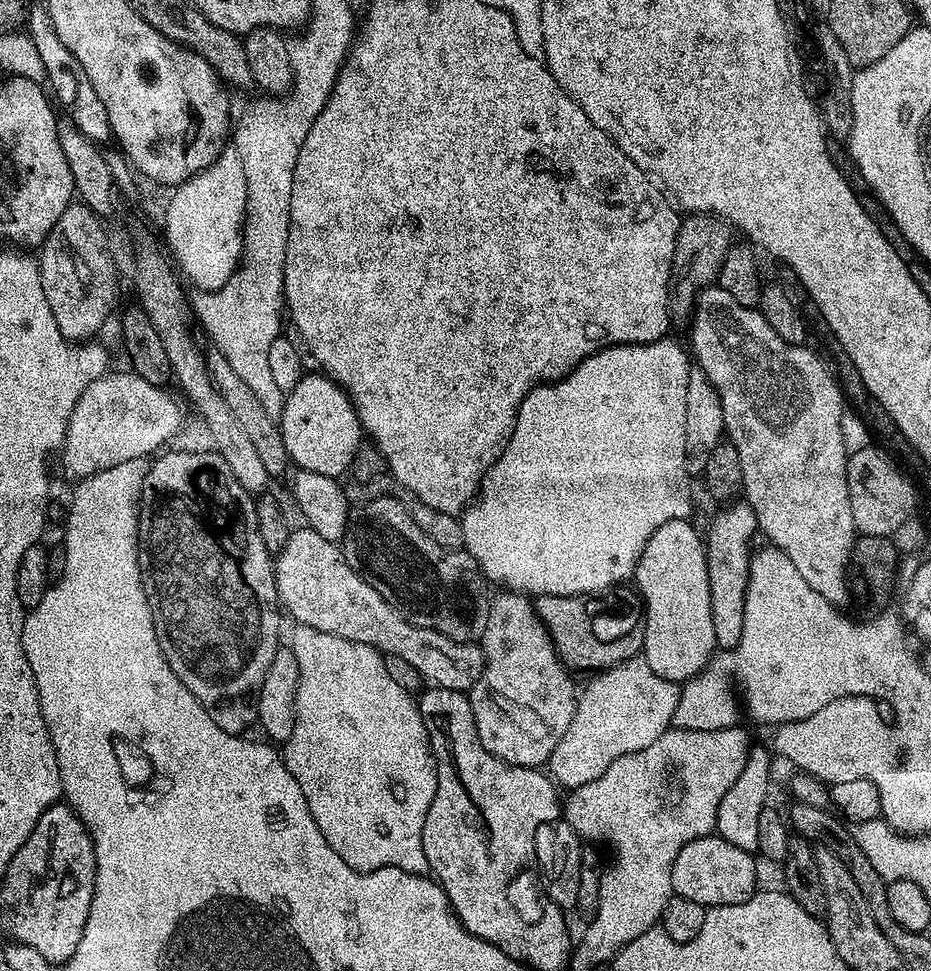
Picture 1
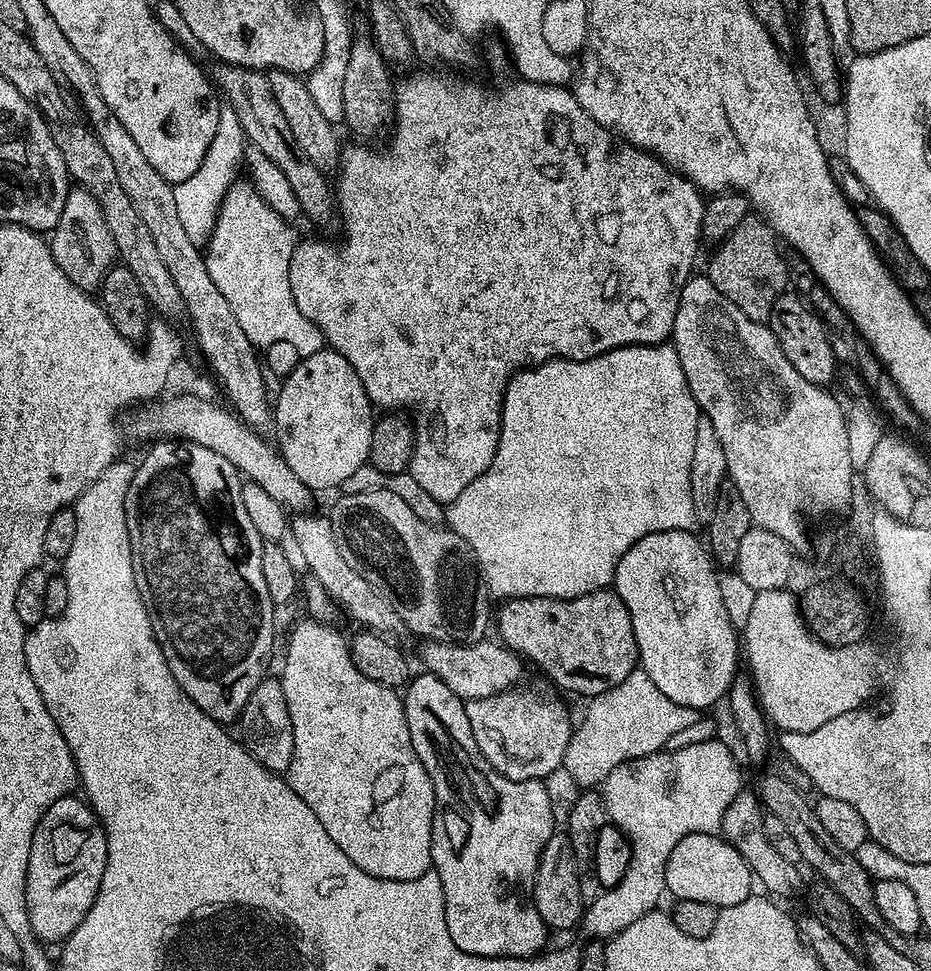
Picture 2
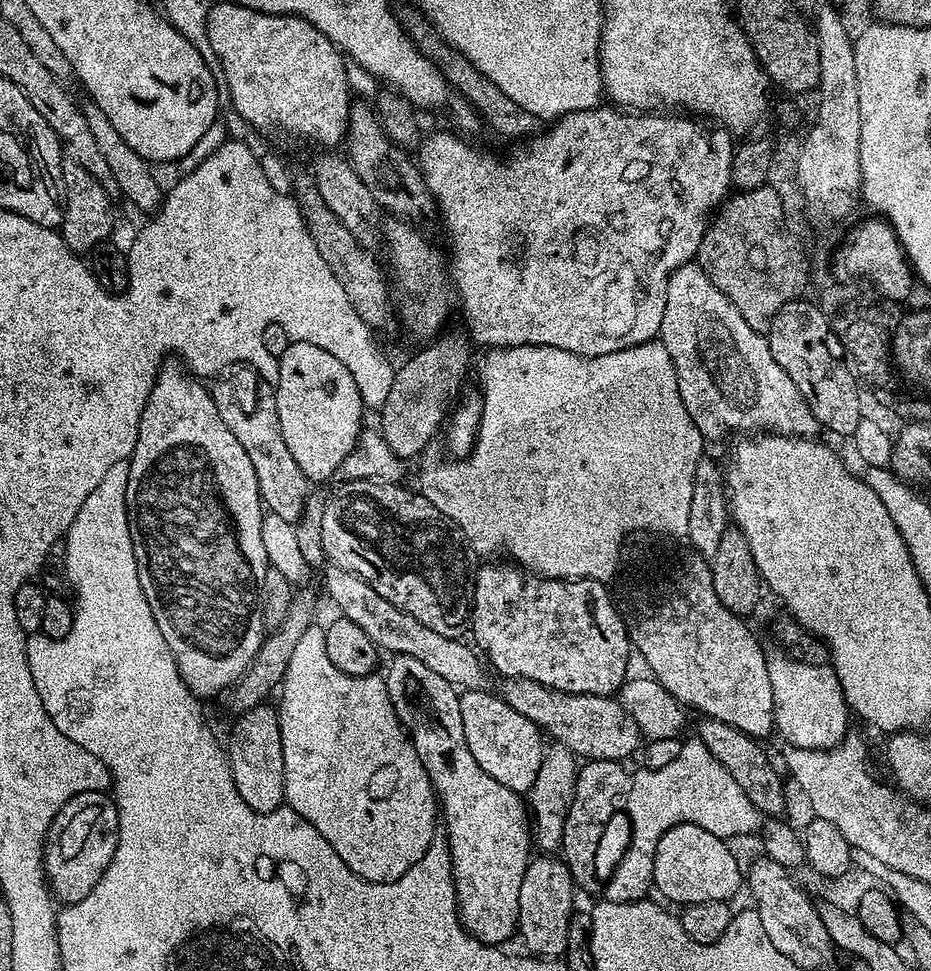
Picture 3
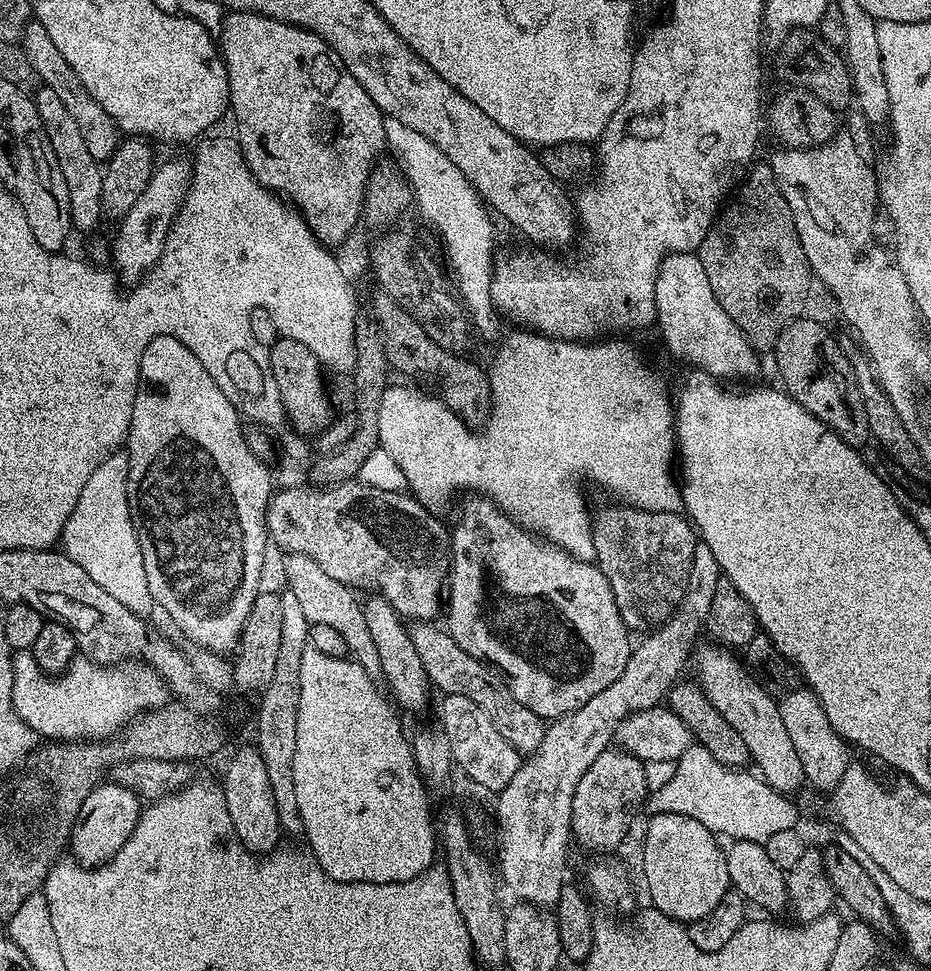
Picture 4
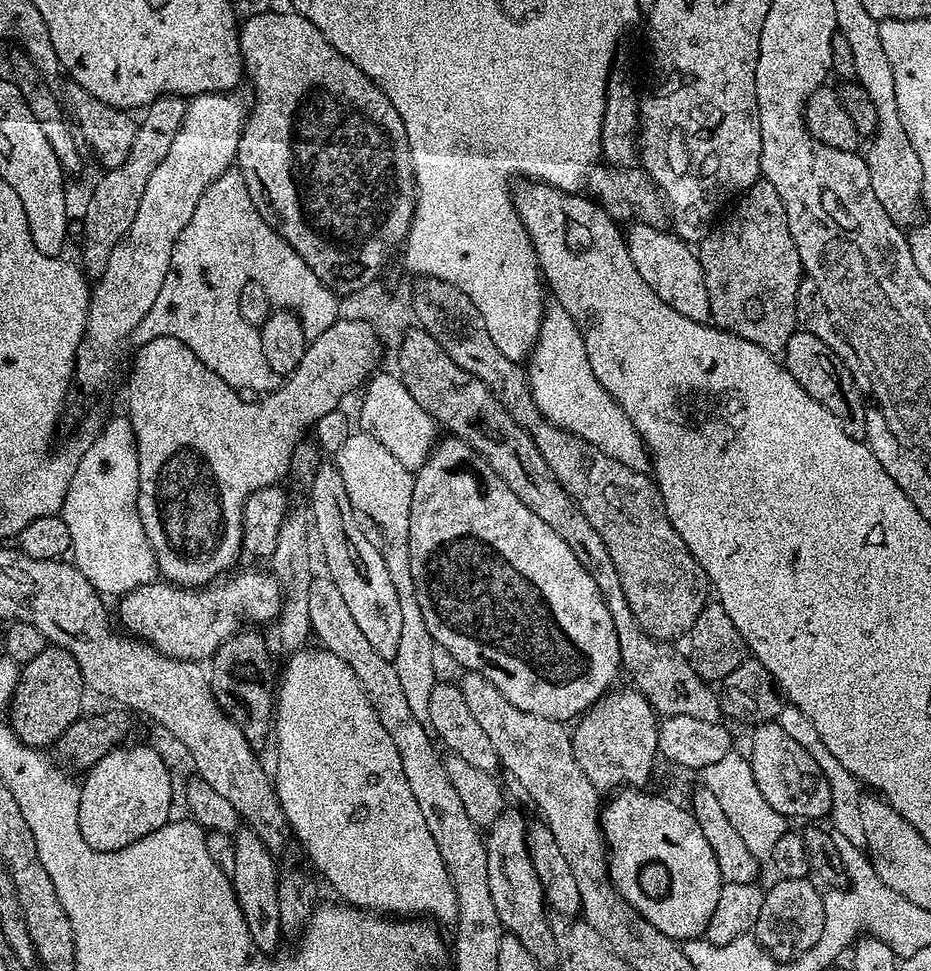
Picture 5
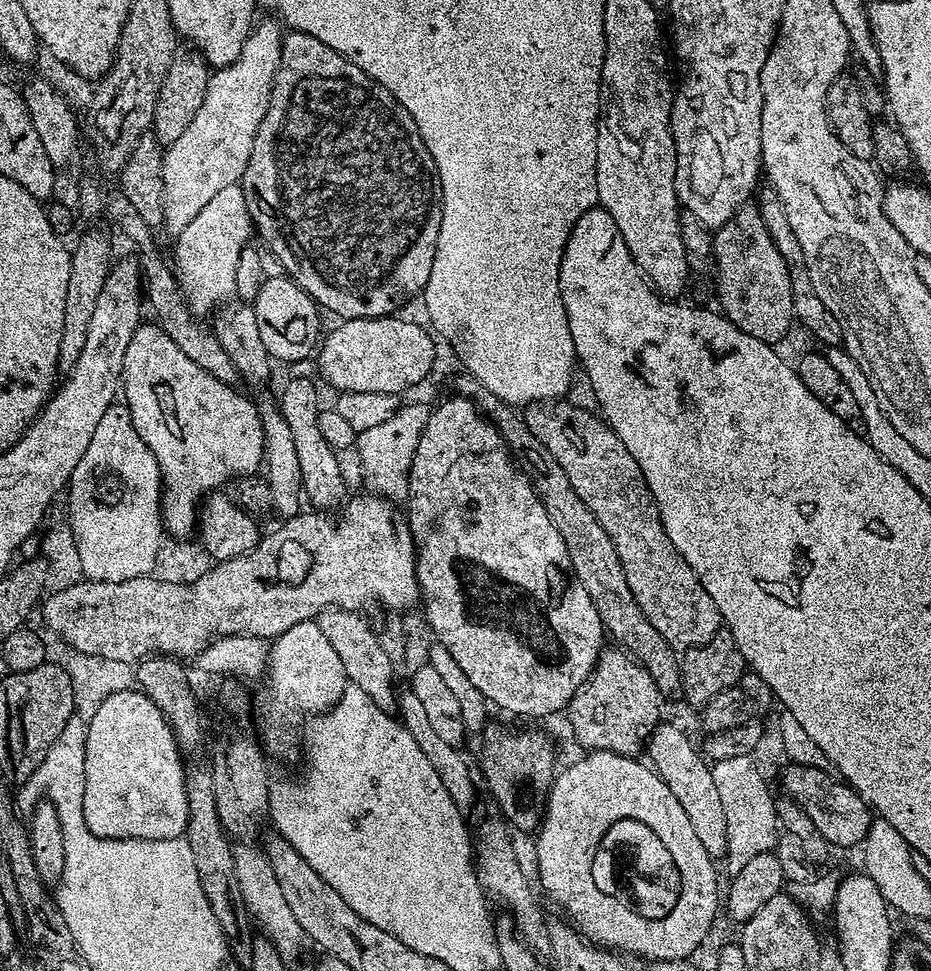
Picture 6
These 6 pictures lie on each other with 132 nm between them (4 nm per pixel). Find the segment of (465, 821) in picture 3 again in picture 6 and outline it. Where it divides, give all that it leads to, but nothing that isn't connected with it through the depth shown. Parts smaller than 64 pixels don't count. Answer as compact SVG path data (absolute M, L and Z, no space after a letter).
M302 376L292 379L278 396L280 410L284 420L294 437L294 450L300 455L302 466L302 482L304 483L303 495L313 509L336 510L345 503L344 496L344 472L340 469L340 460L337 449L326 442L322 434L320 413L322 405L315 384Z

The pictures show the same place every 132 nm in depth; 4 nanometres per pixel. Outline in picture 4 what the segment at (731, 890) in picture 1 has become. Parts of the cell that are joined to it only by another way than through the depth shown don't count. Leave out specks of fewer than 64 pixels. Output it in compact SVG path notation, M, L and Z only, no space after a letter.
M653 815L644 832L644 866L642 876L656 876L656 897L651 907L687 926L698 918L706 918L730 890L726 852L716 833L702 822L680 816L680 900L672 900L672 820L659 820Z

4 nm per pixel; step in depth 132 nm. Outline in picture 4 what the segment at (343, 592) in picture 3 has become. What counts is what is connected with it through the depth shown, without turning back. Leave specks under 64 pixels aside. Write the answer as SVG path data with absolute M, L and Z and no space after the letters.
M416 622L408 629L410 638L414 642L414 650L418 650L418 658L422 658L422 666L426 670L429 681L441 688L441 693L453 696L462 694L474 702L494 722L498 734L507 740L519 750L521 754L531 754L535 752L536 747L542 742L545 721L541 720L534 710L522 706L518 698L509 694L508 689L504 687L499 679L494 678L488 665L480 660L475 660L454 638L449 636L443 627L435 628L437 625L432 622Z

